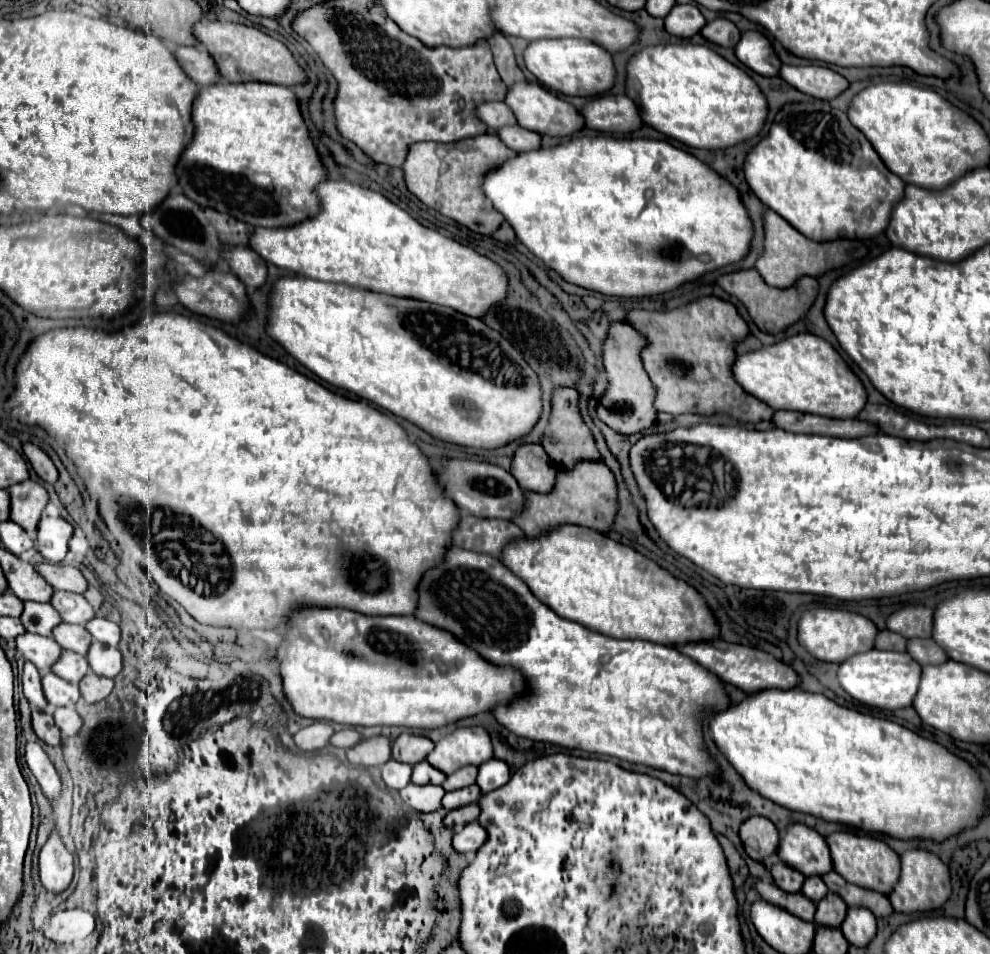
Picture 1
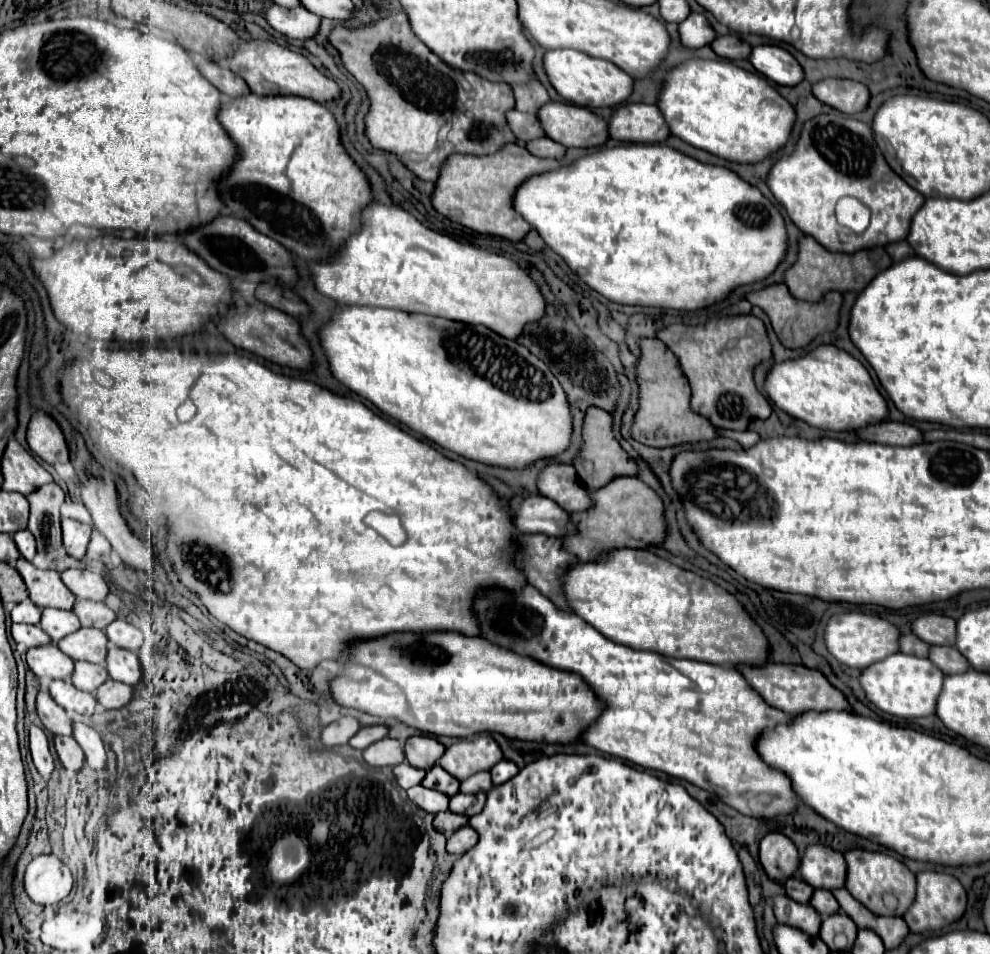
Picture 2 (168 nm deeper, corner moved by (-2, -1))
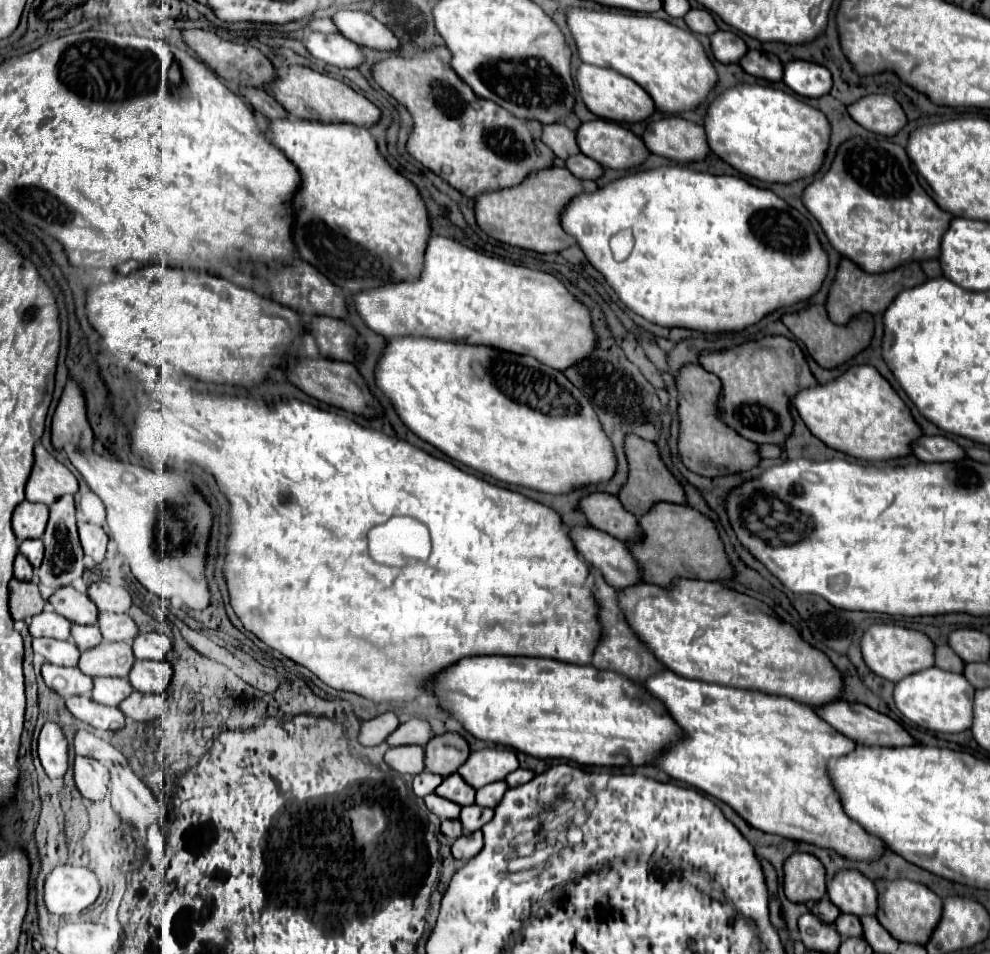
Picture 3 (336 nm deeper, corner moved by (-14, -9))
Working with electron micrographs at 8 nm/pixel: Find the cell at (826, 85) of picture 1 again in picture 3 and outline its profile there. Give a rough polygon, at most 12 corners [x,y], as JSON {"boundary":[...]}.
{"boundary":[[867,95],[847,107],[861,127],[895,135],[907,117],[891,95]]}

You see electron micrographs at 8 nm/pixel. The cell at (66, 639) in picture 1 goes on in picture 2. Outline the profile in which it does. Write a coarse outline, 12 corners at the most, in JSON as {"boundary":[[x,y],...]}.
{"boundary":[[79,629],[57,647],[73,661],[105,665],[107,635]]}

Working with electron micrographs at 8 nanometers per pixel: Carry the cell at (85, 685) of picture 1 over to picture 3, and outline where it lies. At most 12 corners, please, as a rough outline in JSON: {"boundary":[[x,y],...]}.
{"boundary":[[133,691],[119,709],[127,719],[153,721],[165,695]]}

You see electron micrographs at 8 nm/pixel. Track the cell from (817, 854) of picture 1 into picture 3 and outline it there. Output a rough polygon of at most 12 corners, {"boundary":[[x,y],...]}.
{"boundary":[[855,869],[827,883],[841,913],[875,915],[875,883]]}

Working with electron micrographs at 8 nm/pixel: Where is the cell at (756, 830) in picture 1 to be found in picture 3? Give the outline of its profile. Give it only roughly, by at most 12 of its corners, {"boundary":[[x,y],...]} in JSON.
{"boundary":[[811,853],[783,863],[789,901],[819,901],[825,869]]}

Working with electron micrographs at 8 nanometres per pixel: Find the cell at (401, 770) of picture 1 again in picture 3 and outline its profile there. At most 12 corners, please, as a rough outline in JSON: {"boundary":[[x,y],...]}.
{"boundary":[[423,771],[413,779],[417,797],[433,793],[443,777]]}

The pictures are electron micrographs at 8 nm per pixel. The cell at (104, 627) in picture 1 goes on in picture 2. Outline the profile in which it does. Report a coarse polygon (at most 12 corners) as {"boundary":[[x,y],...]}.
{"boundary":[[117,619],[107,637],[121,649],[139,651],[143,633]]}

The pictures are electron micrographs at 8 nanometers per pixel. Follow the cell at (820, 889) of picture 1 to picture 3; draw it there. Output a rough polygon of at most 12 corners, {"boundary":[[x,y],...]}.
{"boundary":[[841,913],[835,929],[843,937],[857,937],[863,933],[861,921],[855,915]]}

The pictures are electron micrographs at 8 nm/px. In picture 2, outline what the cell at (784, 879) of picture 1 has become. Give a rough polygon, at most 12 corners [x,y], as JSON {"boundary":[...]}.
{"boundary":[[801,877],[787,879],[787,895],[799,903],[809,903],[813,897],[811,885]]}

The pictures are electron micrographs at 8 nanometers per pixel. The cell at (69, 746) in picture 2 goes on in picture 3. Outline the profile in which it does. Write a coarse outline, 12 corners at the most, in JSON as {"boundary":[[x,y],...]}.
{"boundary":[[75,757],[75,785],[85,799],[105,797],[95,759]]}

